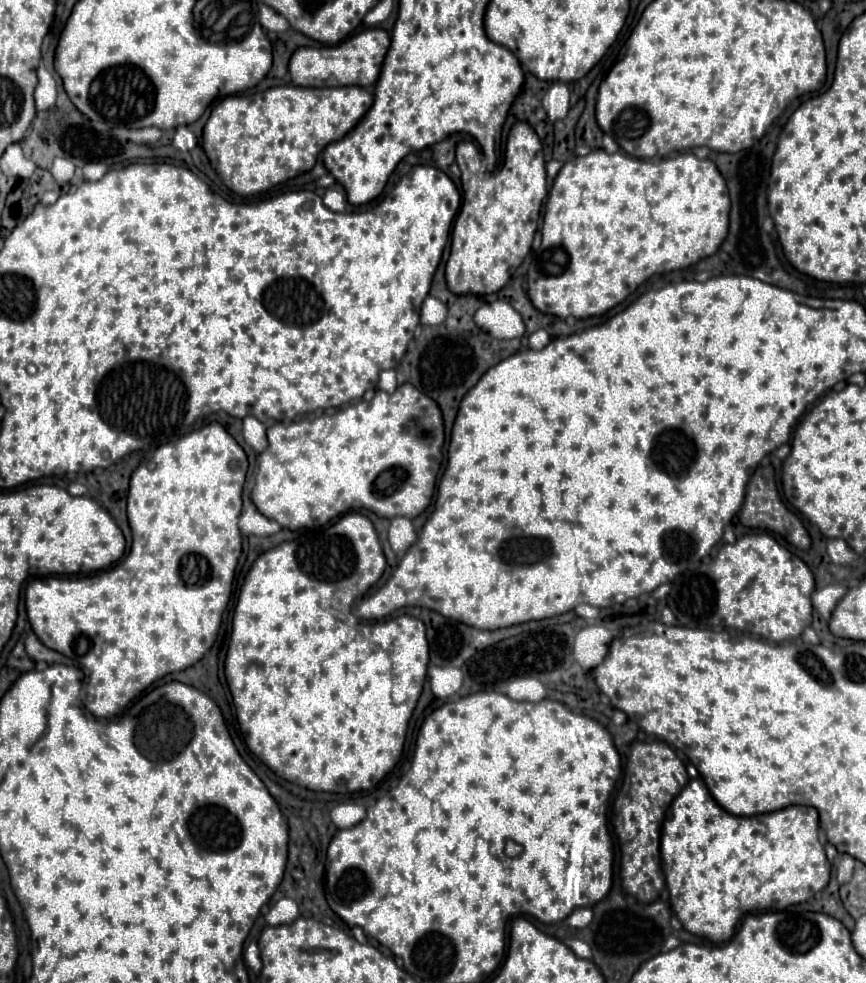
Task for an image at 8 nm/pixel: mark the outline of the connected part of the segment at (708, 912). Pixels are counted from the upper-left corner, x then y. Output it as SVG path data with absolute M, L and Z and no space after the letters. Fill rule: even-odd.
M694 778L666 810L662 828L662 870L670 890L670 904L692 934L712 942L728 942L742 916L750 910L784 910L812 898L830 880L830 862L818 840L818 810L812 806L788 806L760 816L728 814L708 792L700 778Z

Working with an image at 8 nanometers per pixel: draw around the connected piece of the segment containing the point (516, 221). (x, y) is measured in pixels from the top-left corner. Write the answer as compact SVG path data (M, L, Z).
M516 122L510 130L506 142L506 156L504 166L496 174L485 174L482 180L482 154L480 149L470 141L458 144L455 153L456 163L461 170L461 183L464 188L464 204L460 214L454 222L451 233L450 258L446 262L446 282L454 294L492 294L504 288L514 274L514 270L522 264L524 256L528 254L534 232L538 228L541 218L543 200L546 198L546 169L544 152L538 134L528 122Z

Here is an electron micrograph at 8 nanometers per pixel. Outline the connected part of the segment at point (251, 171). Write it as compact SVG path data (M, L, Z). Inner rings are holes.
M282 85L266 92L221 99L204 124L202 148L222 182L236 194L250 196L286 182L316 164L320 150L344 138L372 106L374 96L362 86L309 88Z

